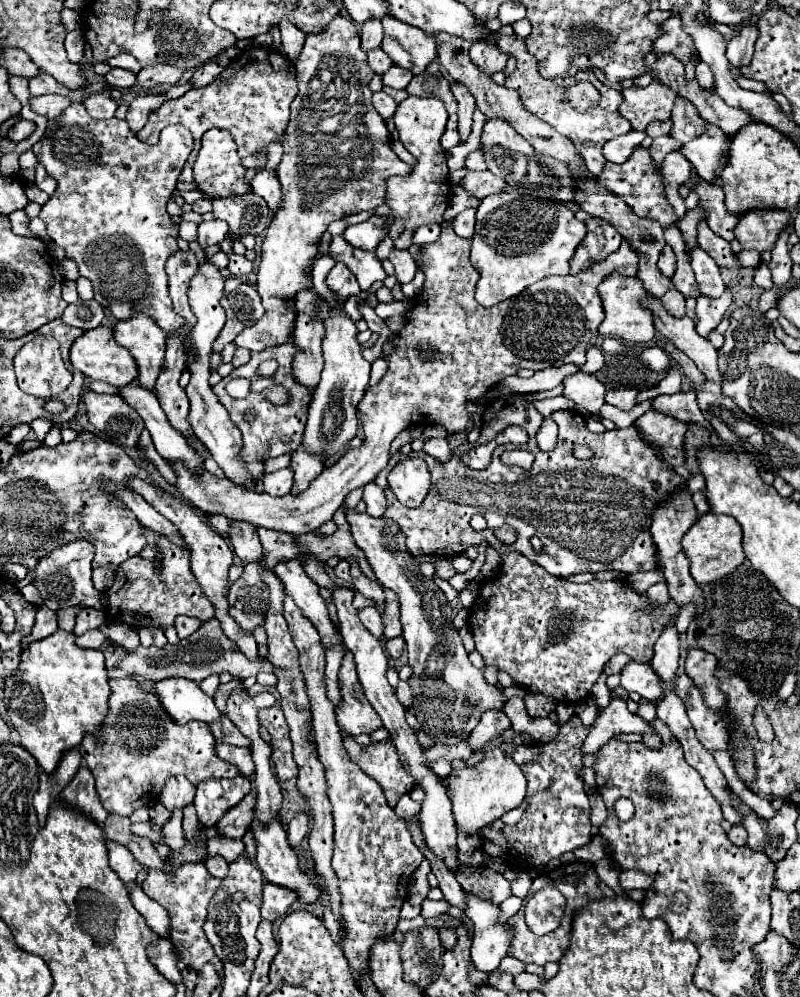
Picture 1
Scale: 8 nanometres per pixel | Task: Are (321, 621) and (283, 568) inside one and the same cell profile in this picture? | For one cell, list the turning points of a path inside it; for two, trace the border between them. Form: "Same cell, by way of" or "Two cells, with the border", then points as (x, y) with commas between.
Same cell, by way of (302, 596)

